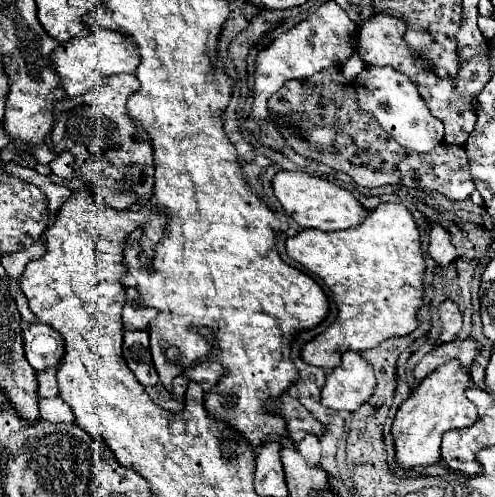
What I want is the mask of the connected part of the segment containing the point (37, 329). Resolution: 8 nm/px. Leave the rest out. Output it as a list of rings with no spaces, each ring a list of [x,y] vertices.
[[[33,322],[23,330],[27,362],[37,370],[55,368],[63,356],[63,336],[47,324]]]

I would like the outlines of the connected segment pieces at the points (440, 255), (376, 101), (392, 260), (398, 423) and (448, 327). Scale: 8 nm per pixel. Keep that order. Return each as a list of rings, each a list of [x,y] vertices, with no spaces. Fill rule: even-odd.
[[[433,226],[429,234],[429,254],[439,266],[449,266],[455,260],[455,248],[449,240],[449,234],[441,226]]]
[[[366,66],[360,74],[360,79],[357,80],[355,90],[357,90],[359,110],[373,114],[377,122],[383,122],[383,126],[395,126],[397,142],[411,146],[411,150],[421,152],[421,154],[435,150],[435,146],[443,142],[441,120],[437,120],[431,114],[431,110],[427,108],[425,100],[421,98],[417,86],[409,80],[409,76],[385,66]],[[409,84],[413,84],[413,92],[409,92]]]
[[[379,204],[355,228],[337,232],[301,230],[293,238],[287,238],[285,250],[295,262],[313,268],[313,274],[319,270],[317,276],[327,284],[339,308],[335,322],[301,348],[303,362],[333,370],[345,350],[361,352],[375,348],[391,336],[403,336],[417,328],[425,260],[419,230],[403,204]]]
[[[455,360],[435,368],[427,378],[421,380],[411,396],[399,406],[391,426],[391,434],[395,440],[395,464],[399,464],[401,468],[419,468],[437,464],[441,460],[441,436],[453,428],[467,428],[477,420],[475,404],[465,398],[465,390],[469,386],[469,372]]]
[[[445,300],[437,308],[437,314],[439,314],[439,322],[441,322],[441,342],[451,342],[455,338],[455,334],[461,330],[463,316],[461,316],[457,304],[451,300]]]

